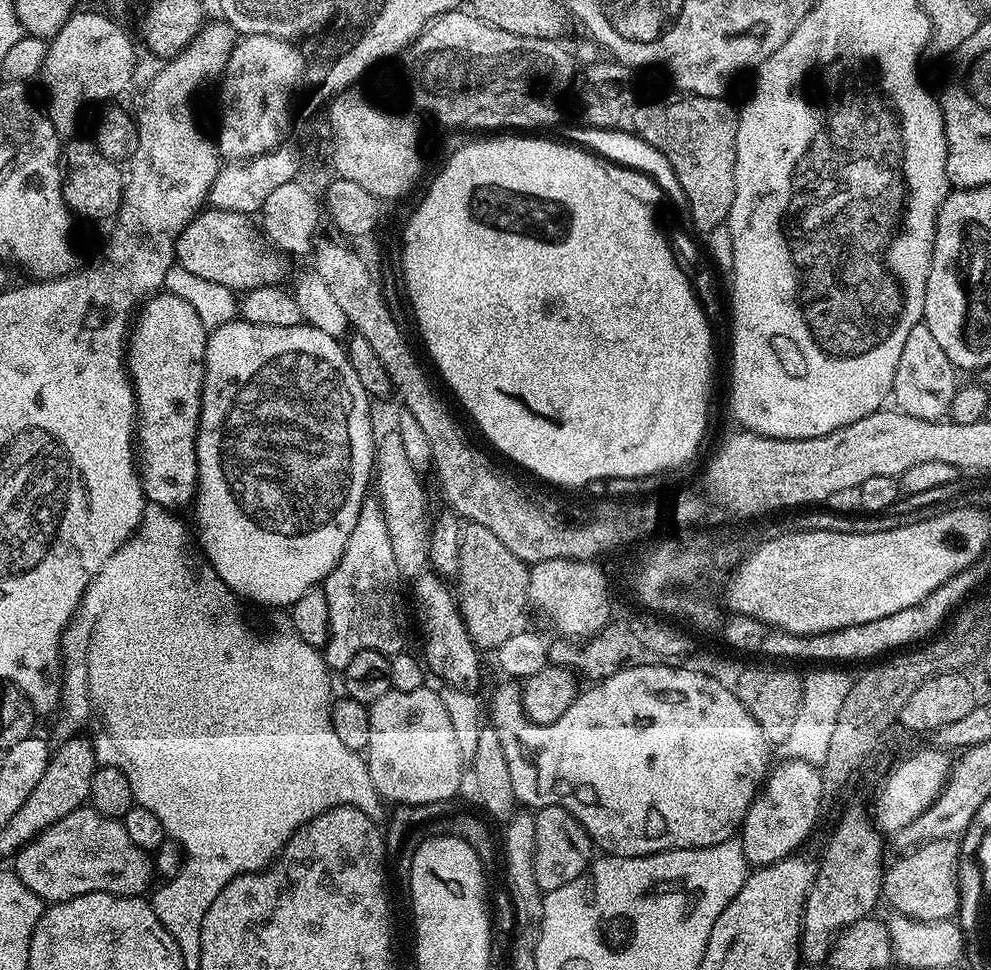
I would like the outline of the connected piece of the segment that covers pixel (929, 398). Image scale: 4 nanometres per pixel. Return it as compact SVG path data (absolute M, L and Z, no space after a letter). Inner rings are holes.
M923 322L914 326L906 338L906 346L902 346L902 358L898 358L898 366L894 370L891 399L896 400L895 407L899 411L923 420L942 420L952 411L954 394L958 387L958 370L946 358L942 346L938 346L934 334L930 334L930 326Z

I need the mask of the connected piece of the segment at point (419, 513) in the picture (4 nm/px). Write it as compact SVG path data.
M388 430L383 437L379 437L376 445L376 458L374 461L374 480L380 483L378 499L384 509L386 527L390 534L391 549L394 550L394 559L397 562L398 570L409 578L415 578L425 571L428 564L428 534L430 531L430 515L428 508L424 505L424 488L420 485L421 473L410 466L410 458L406 458L406 449L402 446L402 438L395 430Z

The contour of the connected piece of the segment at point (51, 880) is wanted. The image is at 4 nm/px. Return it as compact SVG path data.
M91 806L80 807L42 830L36 839L16 853L14 863L16 877L30 890L34 890L34 894L38 894L41 900L52 904L61 904L75 896L95 892L143 897L153 887L152 880L154 881L153 857L134 846L130 834L126 834L126 826L120 820L103 816L97 808Z

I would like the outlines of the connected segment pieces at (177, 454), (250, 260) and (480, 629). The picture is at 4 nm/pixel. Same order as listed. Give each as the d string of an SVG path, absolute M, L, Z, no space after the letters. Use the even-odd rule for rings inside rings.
M165 290L145 300L135 313L126 341L126 367L128 376L132 379L132 392L136 396L134 444L138 449L138 471L144 499L148 504L181 510L195 501L198 482L196 435L200 425L208 333L209 329L204 328L190 303Z
M205 207L180 231L174 249L175 263L195 277L226 286L236 294L261 288L263 284L279 285L280 264L270 253L264 252L263 246L256 241L250 221L242 213Z
M465 523L461 527L458 603L465 628L478 649L497 650L508 638L513 638L514 634L525 631L524 615L529 615L530 612L528 570L529 565L525 564L523 560L519 560L514 554L510 554L510 550L506 550L506 546L502 546L502 542L498 542L498 537L490 530L486 530L486 526Z

